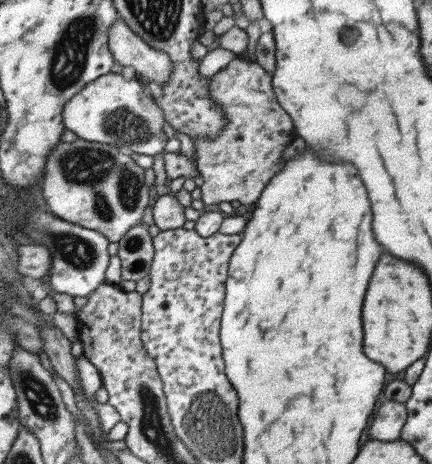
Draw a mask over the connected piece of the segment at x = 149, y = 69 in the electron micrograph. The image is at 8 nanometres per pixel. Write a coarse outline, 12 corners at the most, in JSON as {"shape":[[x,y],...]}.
{"shape":[[121,18],[107,33],[109,51],[137,78],[161,86],[169,56],[150,48]]}

